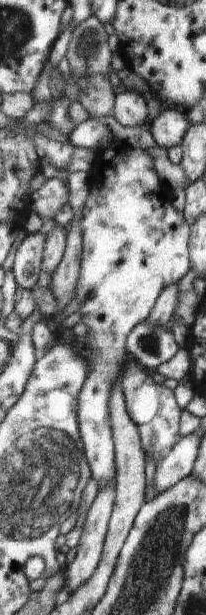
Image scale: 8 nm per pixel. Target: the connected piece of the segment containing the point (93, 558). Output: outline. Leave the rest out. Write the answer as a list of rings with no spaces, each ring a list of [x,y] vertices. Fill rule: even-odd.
[[[115,480],[98,491],[88,509],[85,525],[76,547],[75,559],[63,572],[71,593],[75,593],[76,589],[85,583],[97,569],[114,504],[116,492],[114,483]]]

